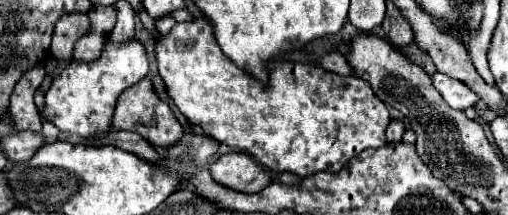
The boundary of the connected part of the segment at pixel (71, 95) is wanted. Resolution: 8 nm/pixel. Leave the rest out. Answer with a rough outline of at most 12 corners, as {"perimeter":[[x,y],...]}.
{"perimeter":[[107,41],[69,61],[41,117],[79,137],[111,127],[123,89],[149,73],[145,45]]}

